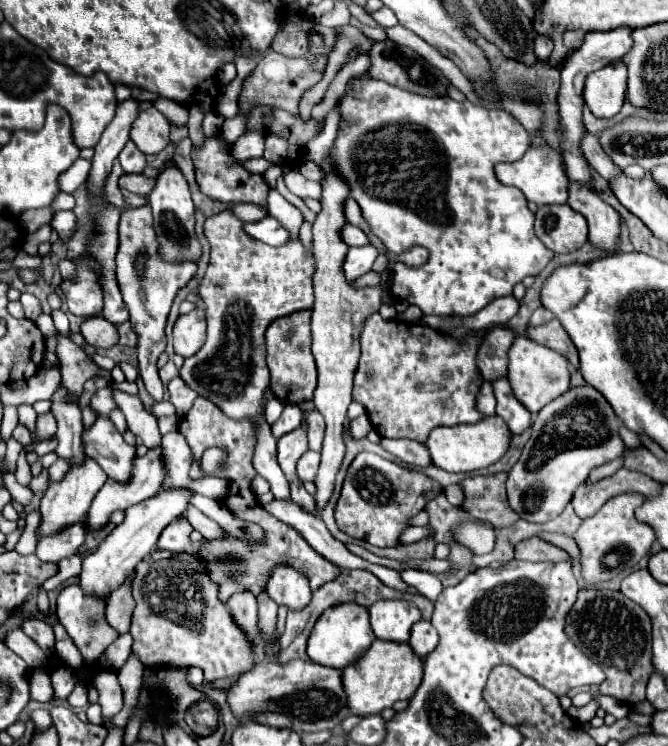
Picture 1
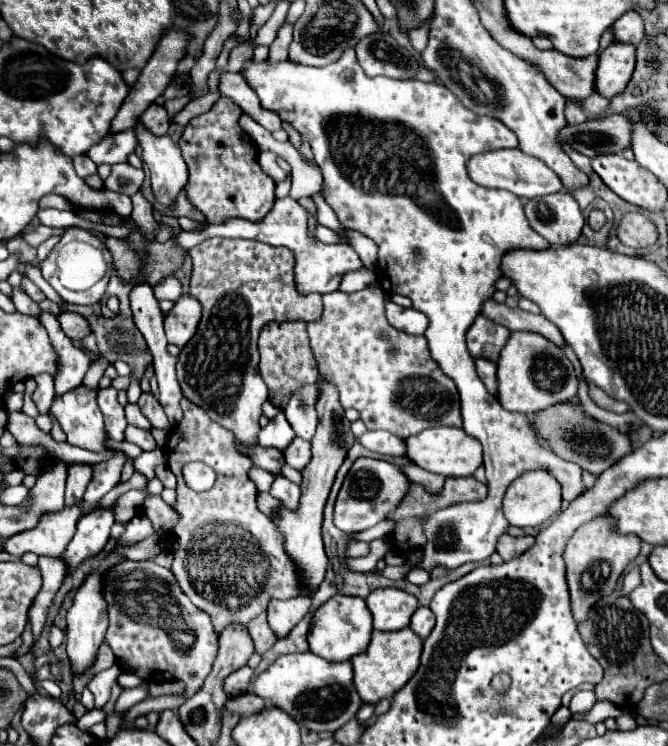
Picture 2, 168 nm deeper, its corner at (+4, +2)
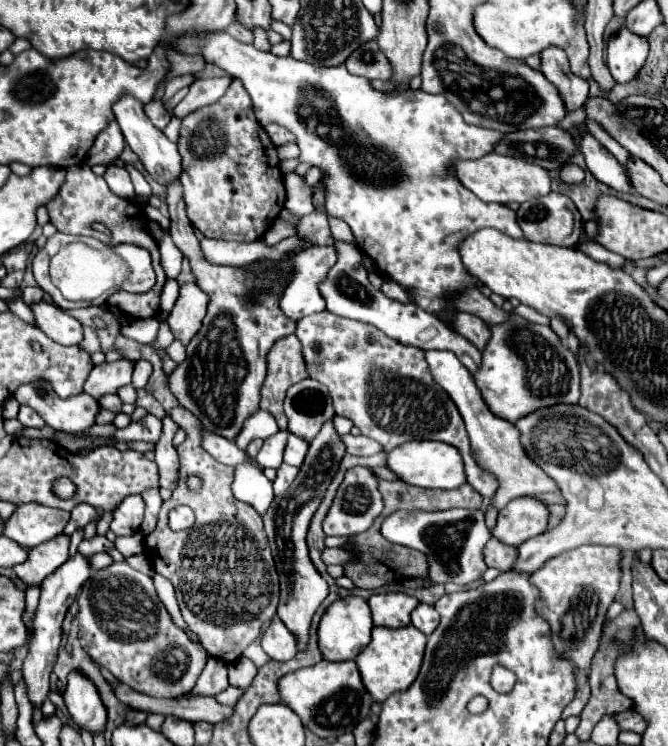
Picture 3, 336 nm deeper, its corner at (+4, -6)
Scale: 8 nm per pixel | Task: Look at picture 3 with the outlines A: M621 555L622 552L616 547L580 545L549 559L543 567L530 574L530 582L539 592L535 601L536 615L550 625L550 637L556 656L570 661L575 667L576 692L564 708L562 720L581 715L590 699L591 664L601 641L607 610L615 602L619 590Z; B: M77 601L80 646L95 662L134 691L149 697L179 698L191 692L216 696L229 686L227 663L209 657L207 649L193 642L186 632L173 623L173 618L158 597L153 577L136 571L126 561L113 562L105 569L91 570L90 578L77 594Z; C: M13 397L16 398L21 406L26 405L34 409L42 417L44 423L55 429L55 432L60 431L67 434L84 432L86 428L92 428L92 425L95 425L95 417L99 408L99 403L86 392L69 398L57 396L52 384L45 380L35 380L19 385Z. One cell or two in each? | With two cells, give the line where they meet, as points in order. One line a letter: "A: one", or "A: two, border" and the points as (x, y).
A: one
B: two, border (209, 657), (192, 687), (193, 691)
C: one

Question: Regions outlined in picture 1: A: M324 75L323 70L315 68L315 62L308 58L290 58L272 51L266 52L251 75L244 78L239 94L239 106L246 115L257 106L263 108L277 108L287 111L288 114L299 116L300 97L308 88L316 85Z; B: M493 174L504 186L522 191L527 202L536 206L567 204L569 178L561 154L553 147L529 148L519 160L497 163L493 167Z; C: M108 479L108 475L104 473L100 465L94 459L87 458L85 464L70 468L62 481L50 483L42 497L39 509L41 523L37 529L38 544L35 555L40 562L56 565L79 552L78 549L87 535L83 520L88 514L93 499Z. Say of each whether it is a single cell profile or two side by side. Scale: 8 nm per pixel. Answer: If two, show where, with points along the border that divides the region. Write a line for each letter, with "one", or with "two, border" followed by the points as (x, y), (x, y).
A: one
B: one
C: two, border (82, 521), (79, 520), (50, 537), (38, 538)

